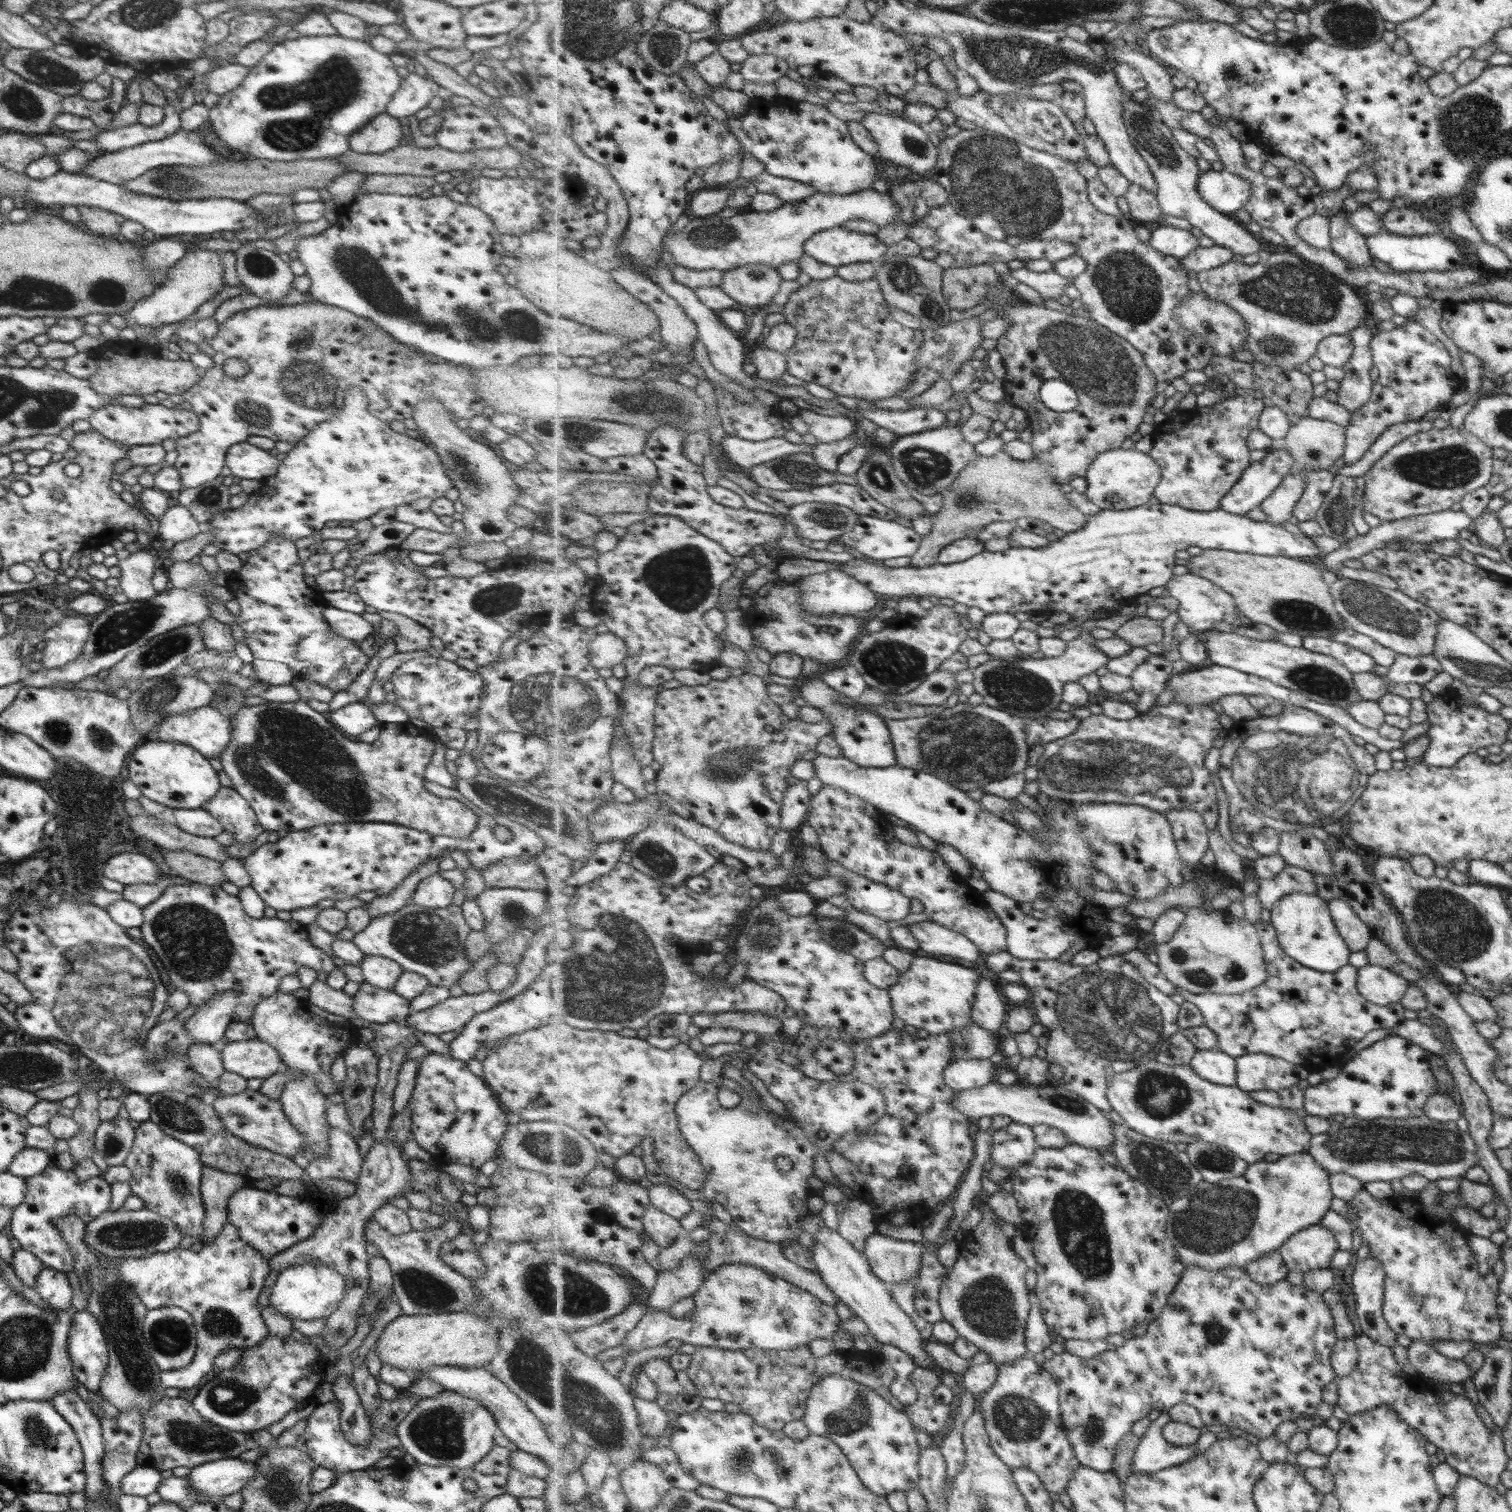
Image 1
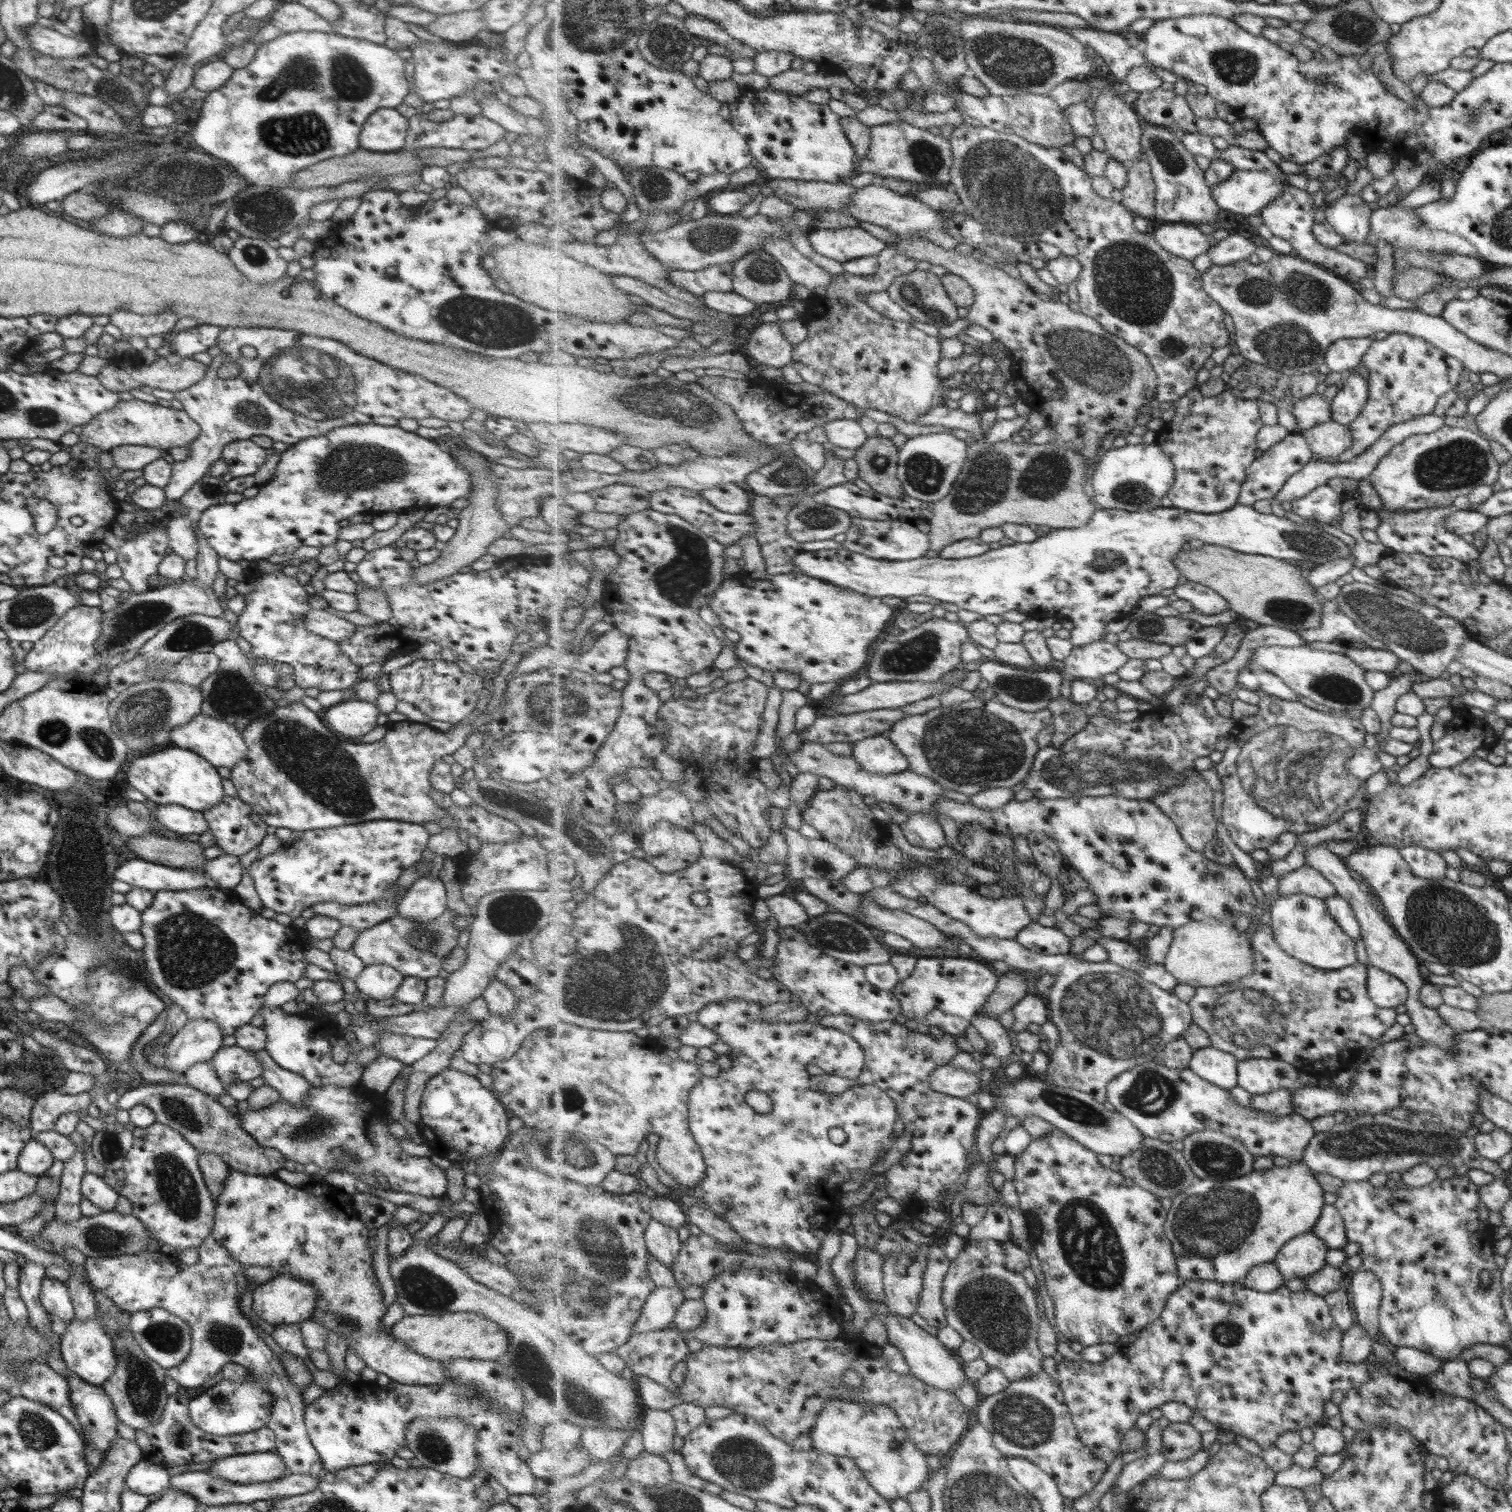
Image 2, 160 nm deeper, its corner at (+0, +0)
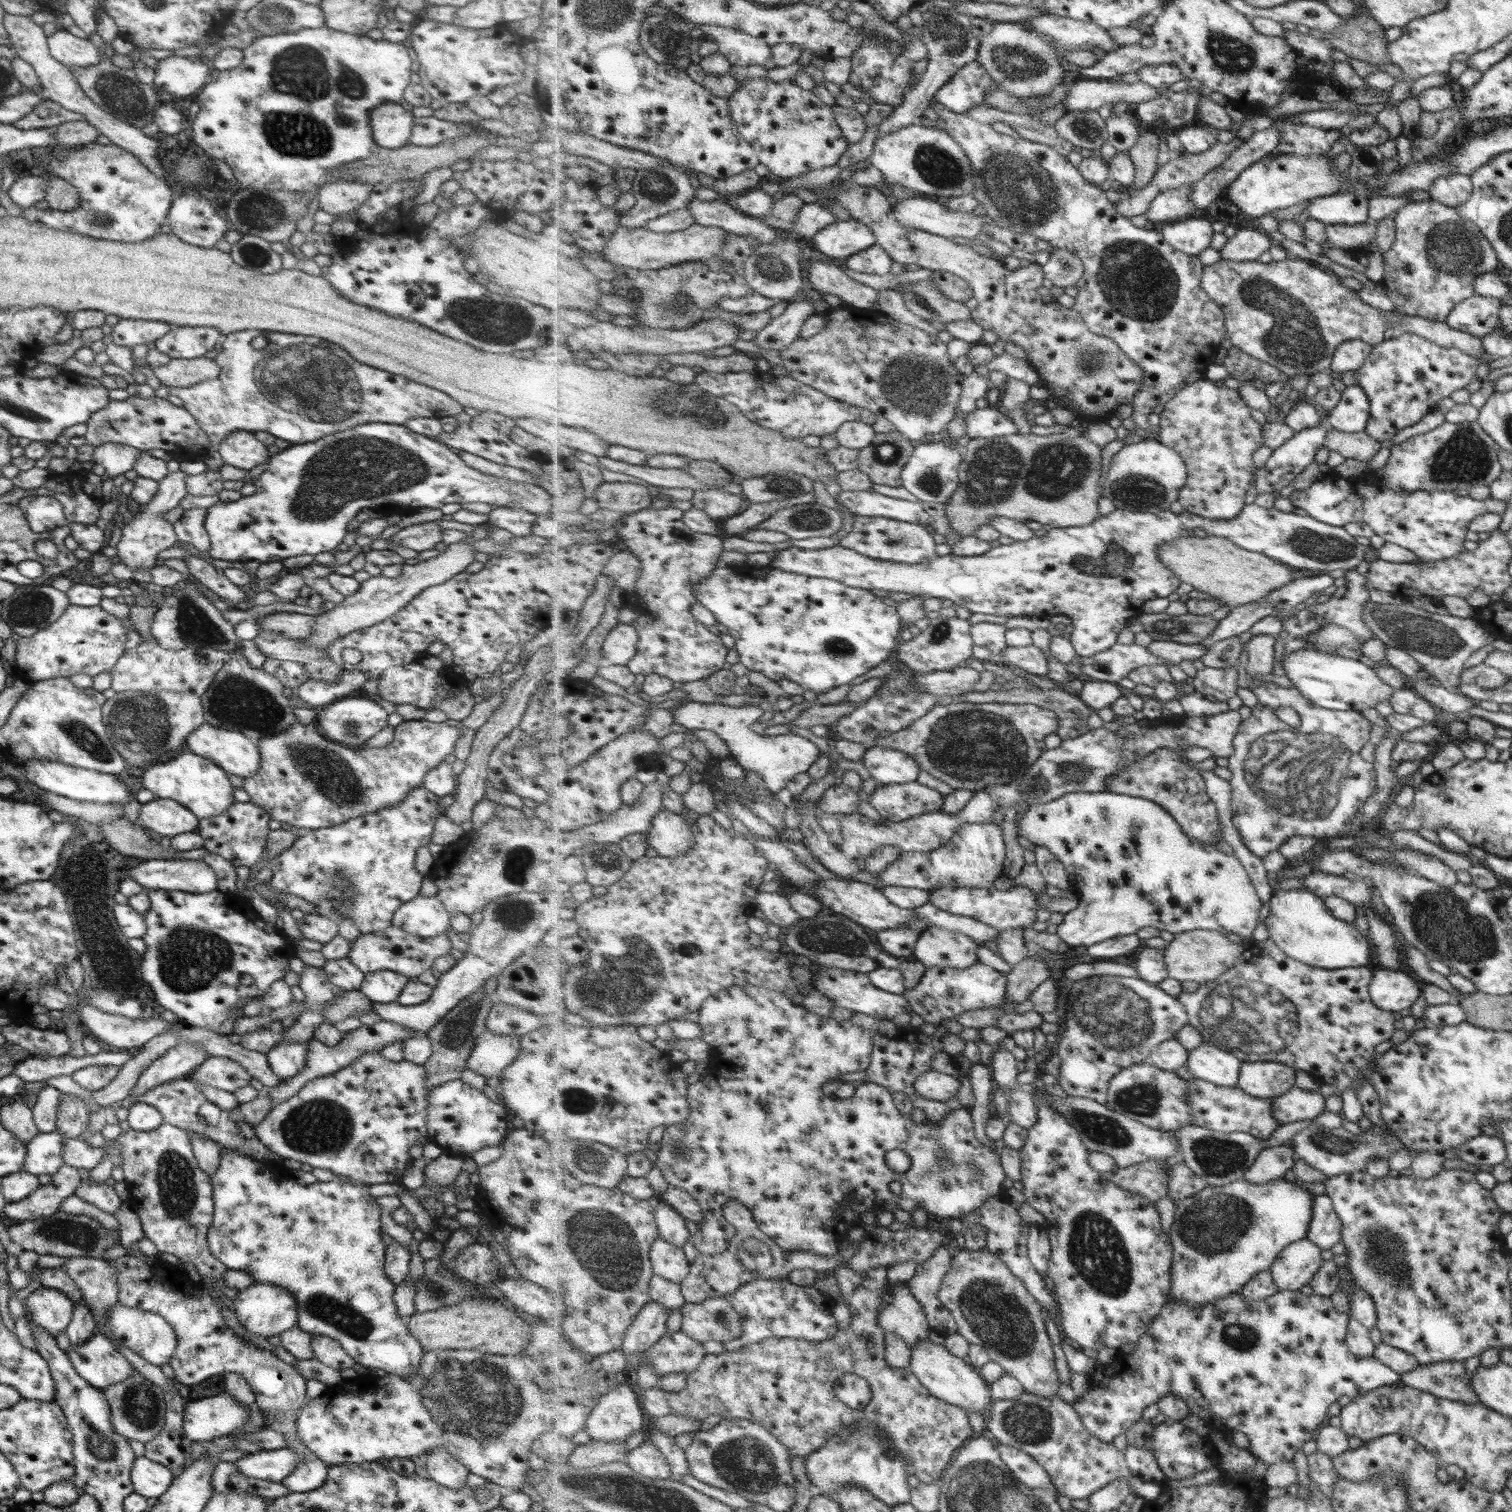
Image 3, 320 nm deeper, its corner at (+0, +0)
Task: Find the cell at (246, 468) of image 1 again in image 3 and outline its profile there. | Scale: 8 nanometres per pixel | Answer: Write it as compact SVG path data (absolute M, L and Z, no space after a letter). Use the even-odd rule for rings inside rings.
M236 430L225 435L218 442L216 451L220 454L224 464L250 470L257 464L268 460L267 447L257 440L252 433Z

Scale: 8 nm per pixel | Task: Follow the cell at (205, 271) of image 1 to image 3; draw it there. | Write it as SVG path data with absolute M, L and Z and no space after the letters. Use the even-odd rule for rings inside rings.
M120 319L111 328L112 343L125 348L133 348L137 344L149 344L169 332L173 326L165 322L147 321L146 319Z

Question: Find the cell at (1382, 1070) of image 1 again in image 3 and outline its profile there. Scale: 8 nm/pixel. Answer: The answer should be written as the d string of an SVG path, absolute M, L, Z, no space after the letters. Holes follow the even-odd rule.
M1294 1086L1289 1092L1271 1100L1274 1103L1274 1117L1279 1122L1313 1120L1325 1111L1325 1096L1318 1090L1303 1090Z

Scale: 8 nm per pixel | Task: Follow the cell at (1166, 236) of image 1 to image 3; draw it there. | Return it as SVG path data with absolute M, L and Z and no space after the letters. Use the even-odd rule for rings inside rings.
M1197 214L1165 224L1162 229L1167 244L1179 252L1195 256L1211 246L1214 232L1213 220L1209 217L1201 219Z

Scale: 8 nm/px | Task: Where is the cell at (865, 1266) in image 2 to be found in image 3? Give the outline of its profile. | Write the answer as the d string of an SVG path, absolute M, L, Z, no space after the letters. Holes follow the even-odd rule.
M883 1269L871 1270L867 1273L863 1282L857 1286L855 1291L850 1294L850 1304L856 1310L856 1315L851 1315L850 1324L846 1328L839 1329L835 1338L830 1339L829 1341L821 1342L812 1342L802 1339L795 1338L779 1338L773 1337L769 1338L767 1341L761 1341L750 1345L747 1348L743 1348L741 1351L737 1352L728 1352L724 1350L721 1354L709 1354L703 1359L703 1362L699 1365L699 1368L693 1374L688 1375L688 1385L685 1390L681 1392L667 1393L663 1392L662 1388L657 1386L651 1387L651 1389L643 1389L643 1405L646 1411L651 1416L667 1416L670 1413L682 1414L683 1416L692 1416L692 1418L707 1418L707 1416L720 1416L721 1420L727 1419L734 1421L735 1419L747 1419L755 1422L762 1423L767 1430L771 1431L789 1450L791 1456L798 1456L803 1459L808 1458L810 1454L817 1452L822 1446L825 1446L825 1443L830 1440L832 1436L836 1434L841 1434L843 1425L848 1426L848 1428L854 1428L856 1424L876 1424L878 1428L884 1428L884 1432L888 1434L888 1438L894 1442L894 1448L898 1450L901 1454L906 1455L906 1460L908 1462L910 1474L918 1477L920 1483L936 1483L941 1481L941 1472L949 1466L949 1462L953 1459L953 1454L959 1446L963 1446L971 1434L973 1434L973 1428L971 1428L971 1422L969 1422L969 1416L967 1416L967 1410L964 1410L961 1406L955 1406L949 1402L945 1402L941 1398L937 1398L935 1395L930 1393L930 1390L919 1380L918 1375L911 1371L909 1368L895 1368L890 1365L890 1363L885 1362L885 1334L883 1334L882 1326L879 1326L879 1311L882 1308L883 1304L883 1295L887 1292L884 1292L885 1289L889 1288L889 1278L887 1274L883 1272ZM846 1372L851 1374L858 1374L861 1378L866 1378L870 1381L871 1390L873 1391L871 1402L868 1404L867 1408L859 1411L855 1408L847 1406L844 1402L839 1400L839 1397L834 1392L834 1383L835 1380L840 1376L843 1376Z

